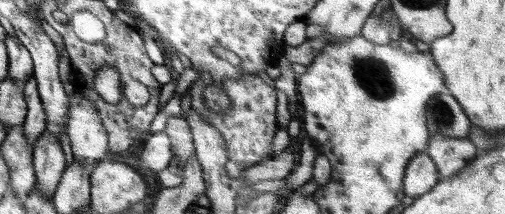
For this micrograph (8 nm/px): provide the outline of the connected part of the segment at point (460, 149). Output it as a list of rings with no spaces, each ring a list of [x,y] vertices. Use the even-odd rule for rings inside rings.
[[[431,134],[426,152],[434,161],[442,178],[461,172],[476,158],[476,146],[469,139],[449,138],[444,134]]]

